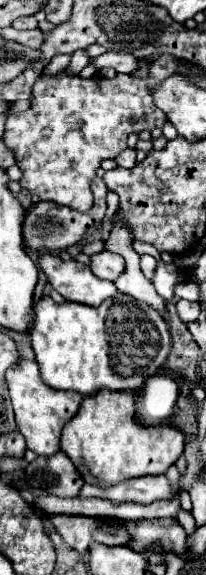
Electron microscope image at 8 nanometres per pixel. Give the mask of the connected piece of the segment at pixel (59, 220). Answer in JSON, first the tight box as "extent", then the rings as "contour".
{"extent":[23,178,107,252],"contour":[[[95,178],[91,184],[93,196],[95,196],[95,204],[91,210],[87,212],[77,212],[77,210],[69,210],[67,206],[57,206],[51,202],[39,202],[33,204],[27,210],[25,222],[23,222],[23,236],[25,236],[25,246],[37,252],[59,252],[59,250],[67,250],[71,246],[75,246],[87,232],[93,232],[101,226],[101,220],[105,218],[105,196],[107,196],[107,186],[101,178]]]}

